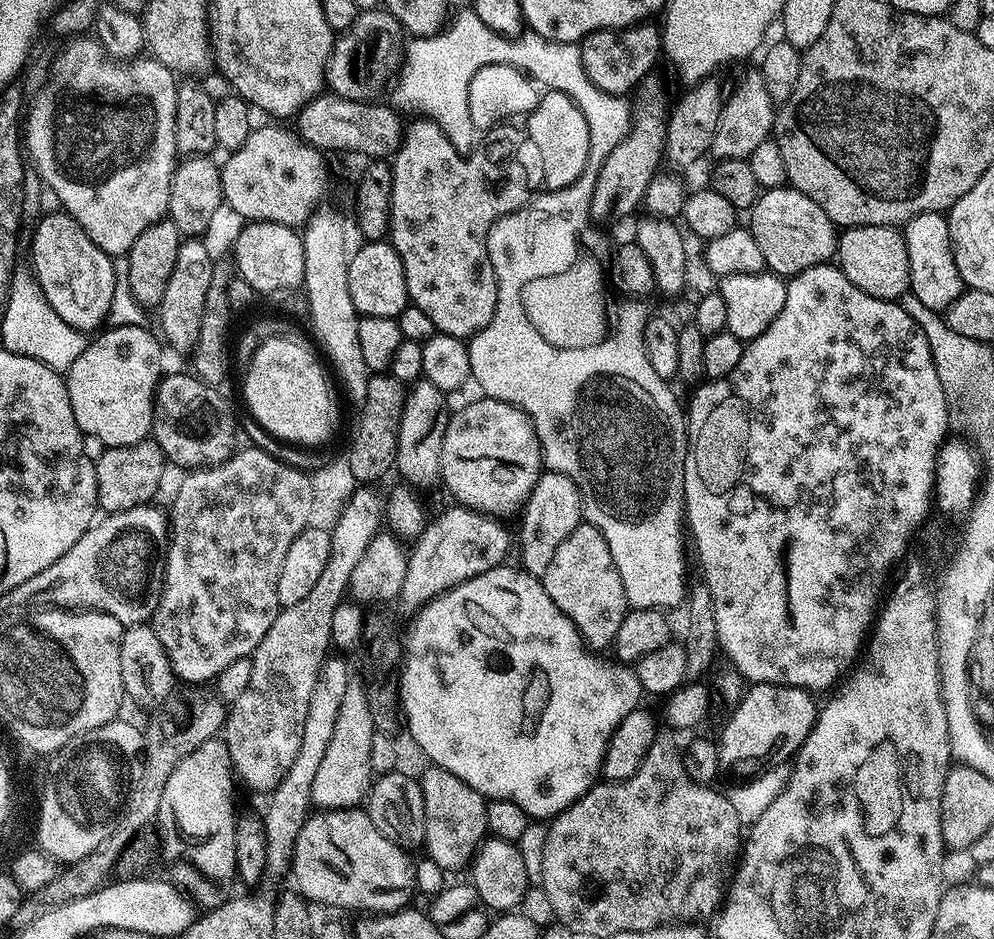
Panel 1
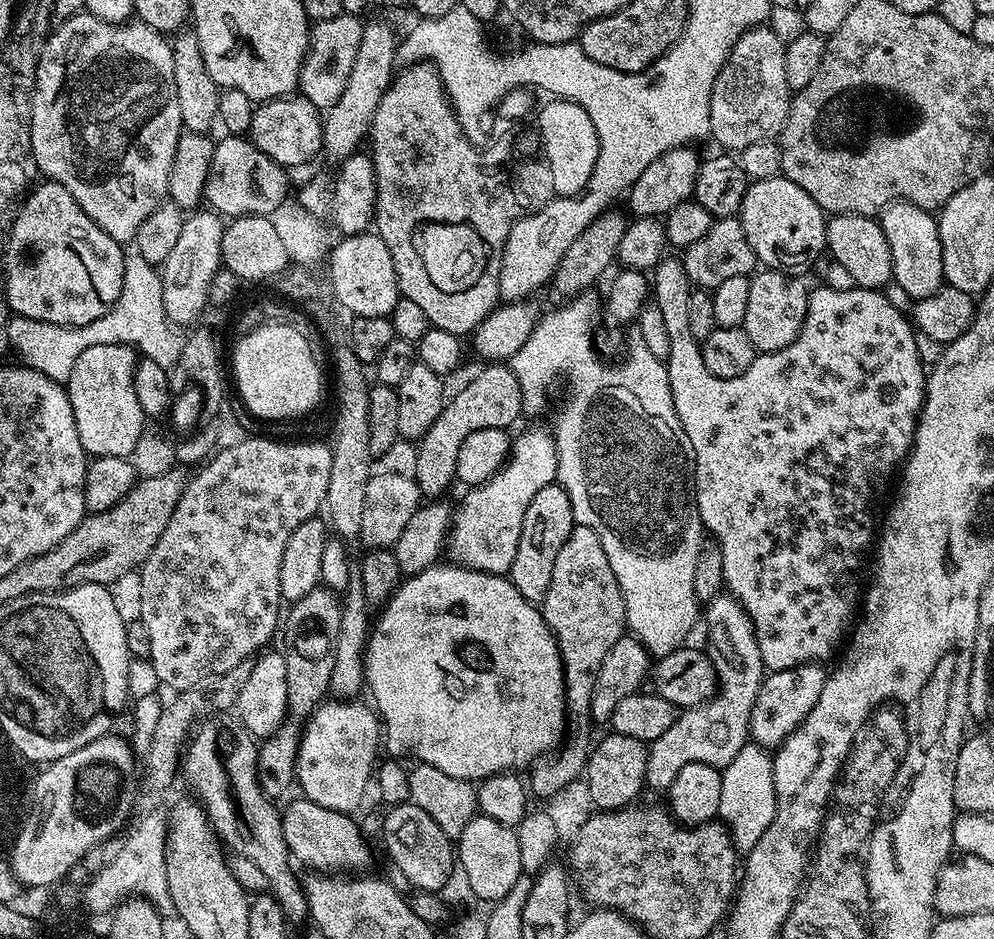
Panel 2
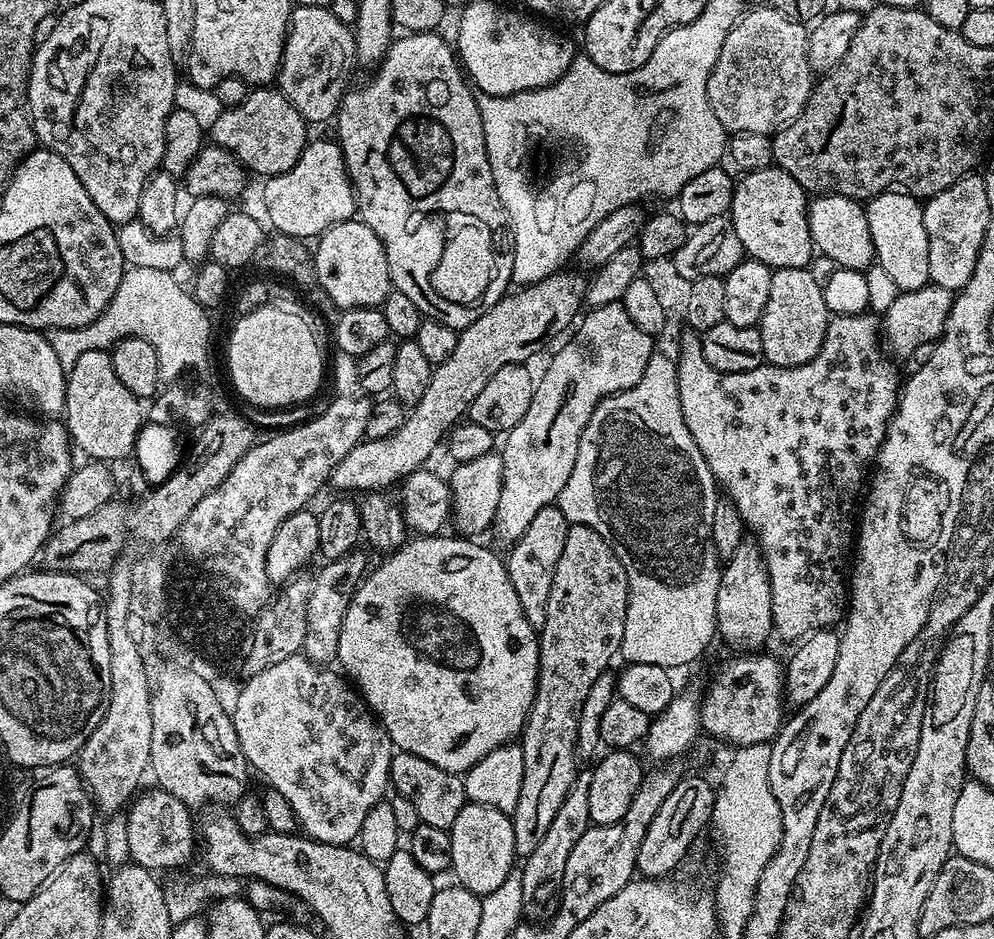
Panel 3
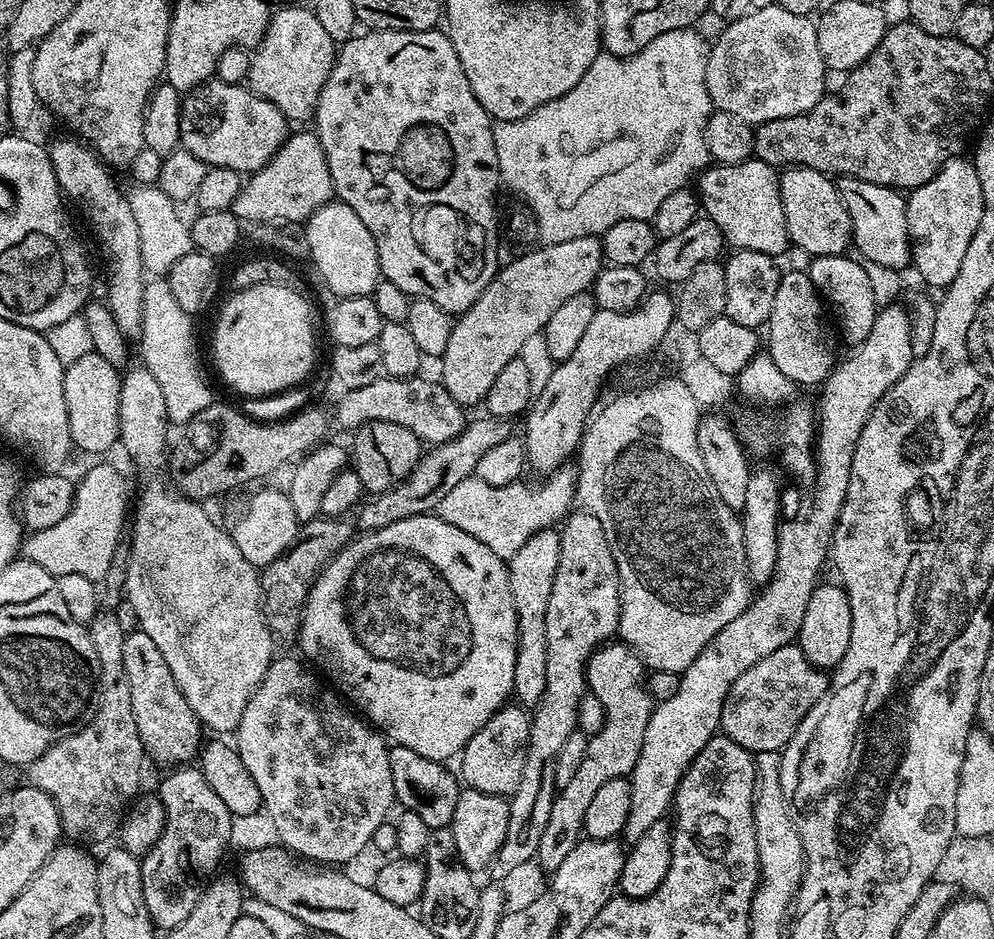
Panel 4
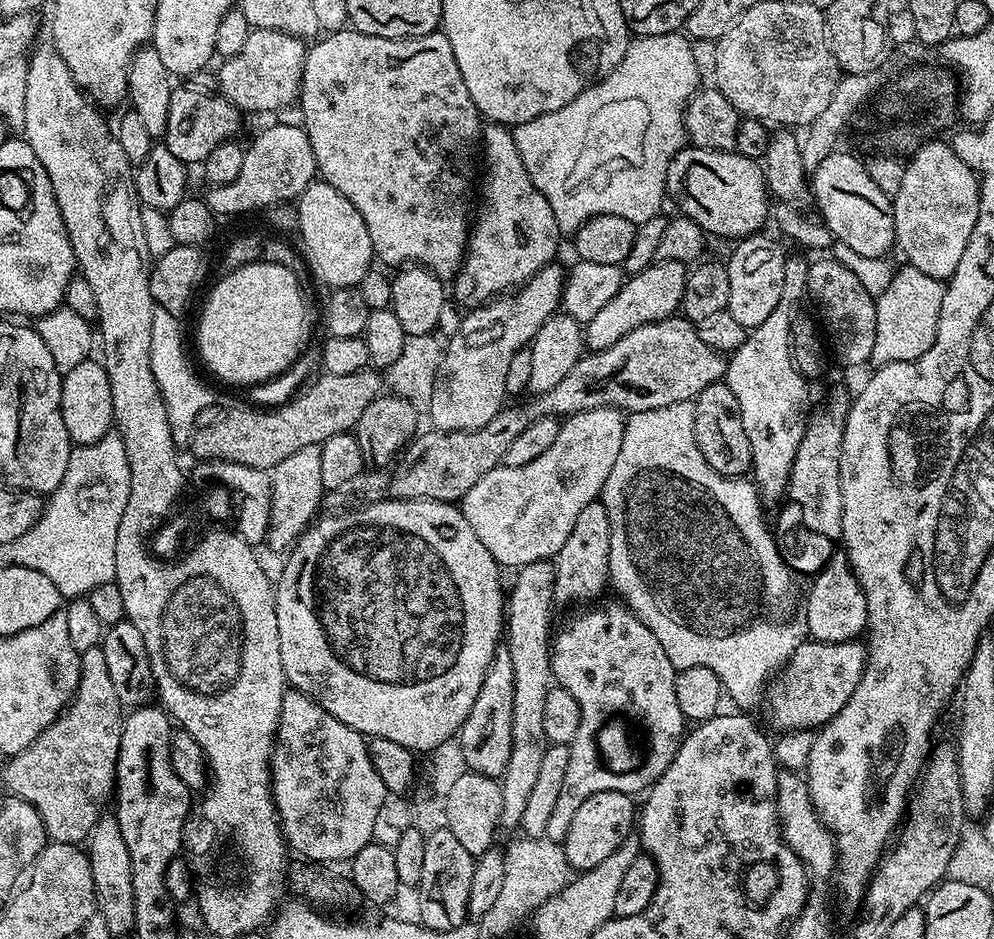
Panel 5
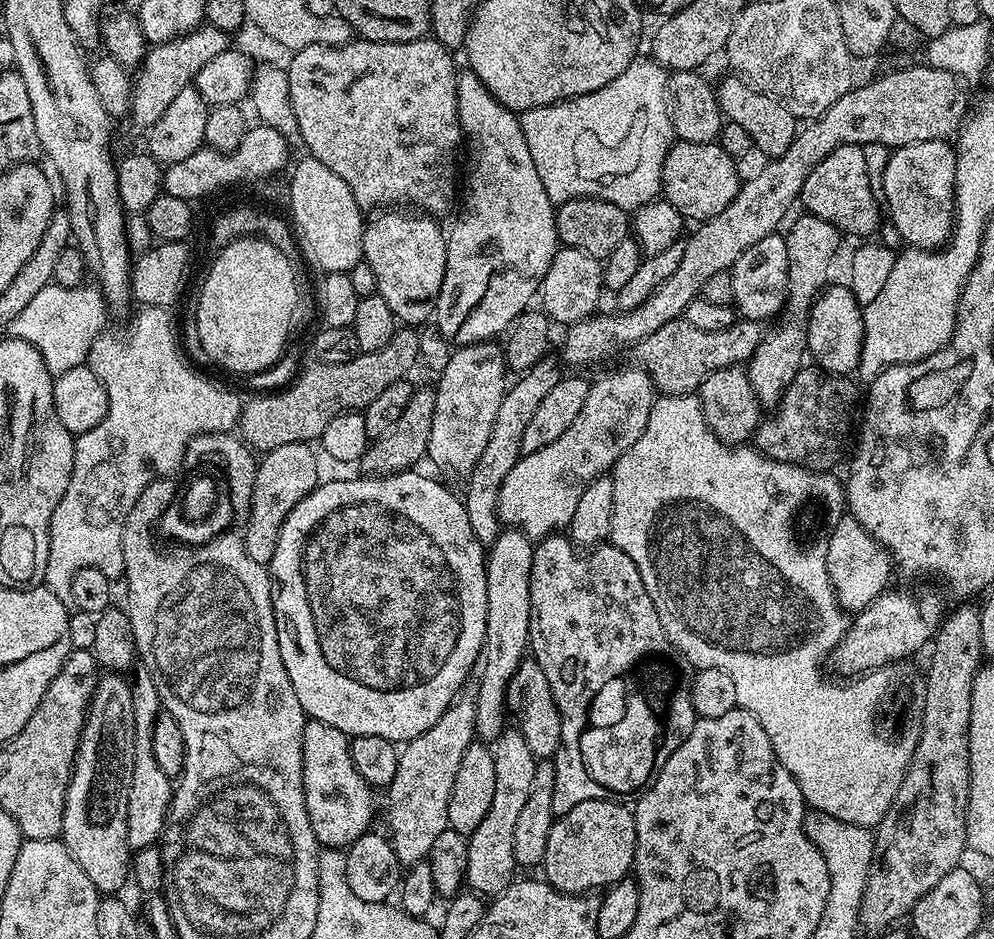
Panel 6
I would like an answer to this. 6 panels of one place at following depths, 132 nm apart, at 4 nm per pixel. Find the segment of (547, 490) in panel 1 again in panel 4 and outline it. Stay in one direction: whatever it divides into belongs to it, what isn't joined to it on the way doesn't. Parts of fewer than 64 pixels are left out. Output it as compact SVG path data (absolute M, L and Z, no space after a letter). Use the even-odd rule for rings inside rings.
M555 527L538 530L507 561L510 594L514 598L514 610L518 618L518 650L516 651L516 677L512 691L515 699L524 706L539 704L546 690L546 610L550 606L550 590L554 590L554 574L558 574L558 554L562 554L560 533Z

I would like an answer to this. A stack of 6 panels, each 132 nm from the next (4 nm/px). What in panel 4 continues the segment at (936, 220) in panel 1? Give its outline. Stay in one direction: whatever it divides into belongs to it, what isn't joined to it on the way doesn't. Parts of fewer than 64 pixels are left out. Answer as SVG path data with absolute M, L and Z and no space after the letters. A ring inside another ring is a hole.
M842 176L836 180L836 188L840 192L842 202L852 219L852 239L855 251L860 251L859 255L864 260L878 262L881 266L892 267L899 270L909 267L912 258L912 237L908 235L908 219L906 210L908 205L905 197L897 189L887 188L874 182L859 180L853 176Z

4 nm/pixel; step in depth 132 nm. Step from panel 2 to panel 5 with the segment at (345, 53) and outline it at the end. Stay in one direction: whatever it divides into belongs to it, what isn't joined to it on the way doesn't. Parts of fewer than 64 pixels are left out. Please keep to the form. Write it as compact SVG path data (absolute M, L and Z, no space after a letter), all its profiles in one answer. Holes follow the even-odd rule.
M254 28L242 50L221 63L218 91L244 114L280 112L291 104L293 107L300 98L305 51L305 41L299 36Z

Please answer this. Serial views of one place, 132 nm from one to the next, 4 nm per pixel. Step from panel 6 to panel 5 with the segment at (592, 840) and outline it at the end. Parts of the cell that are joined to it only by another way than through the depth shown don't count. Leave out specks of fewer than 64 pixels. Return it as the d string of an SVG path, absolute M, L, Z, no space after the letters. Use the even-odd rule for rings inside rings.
M602 790L602 794L590 794L582 806L574 813L570 822L570 830L566 830L566 838L562 845L566 860L577 873L589 872L598 862L610 858L618 846L633 831L638 820L637 805L632 805L633 797L626 792L618 790Z

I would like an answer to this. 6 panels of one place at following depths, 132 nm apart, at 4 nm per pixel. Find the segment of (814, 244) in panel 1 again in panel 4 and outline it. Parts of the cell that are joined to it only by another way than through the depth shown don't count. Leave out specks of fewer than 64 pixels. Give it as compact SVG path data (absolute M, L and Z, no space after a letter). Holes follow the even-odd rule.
M755 158L737 164L713 163L700 173L698 183L698 195L707 219L716 223L733 249L758 250L780 258L790 248L786 210L782 210L780 177L773 165Z

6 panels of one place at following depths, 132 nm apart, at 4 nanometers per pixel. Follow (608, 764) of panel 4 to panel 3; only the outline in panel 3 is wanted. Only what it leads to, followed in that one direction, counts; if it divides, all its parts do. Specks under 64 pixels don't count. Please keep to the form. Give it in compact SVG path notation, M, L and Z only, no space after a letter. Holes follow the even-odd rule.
M577 771L571 790L566 794L562 806L558 806L558 814L554 814L554 822L550 822L550 830L546 830L542 842L538 842L534 854L523 857L520 873L525 917L536 918L532 916L540 916L544 911L547 913L557 903L560 887L564 885L566 858L570 858L570 850L574 850L574 842L578 842L578 838L582 838L582 834L586 834L590 826L591 777L591 771Z

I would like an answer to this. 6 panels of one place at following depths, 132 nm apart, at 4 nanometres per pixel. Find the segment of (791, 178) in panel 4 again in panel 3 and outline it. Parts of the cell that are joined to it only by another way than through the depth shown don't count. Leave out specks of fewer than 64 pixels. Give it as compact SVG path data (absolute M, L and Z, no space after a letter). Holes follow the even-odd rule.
M816 194L808 205L808 229L812 247L838 268L866 273L876 264L874 238L870 238L870 222L864 213L865 205L854 198L838 194Z

